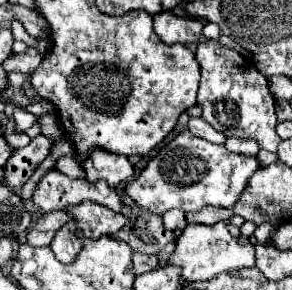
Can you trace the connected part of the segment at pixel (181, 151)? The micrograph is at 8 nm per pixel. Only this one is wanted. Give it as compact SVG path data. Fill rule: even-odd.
M183 131L173 141L161 147L157 157L147 163L141 175L125 187L125 193L139 207L155 215L163 215L169 209L199 211L205 205L233 207L241 199L249 177L257 169L261 169L261 163L255 155L231 153L223 145L207 143L205 139Z

